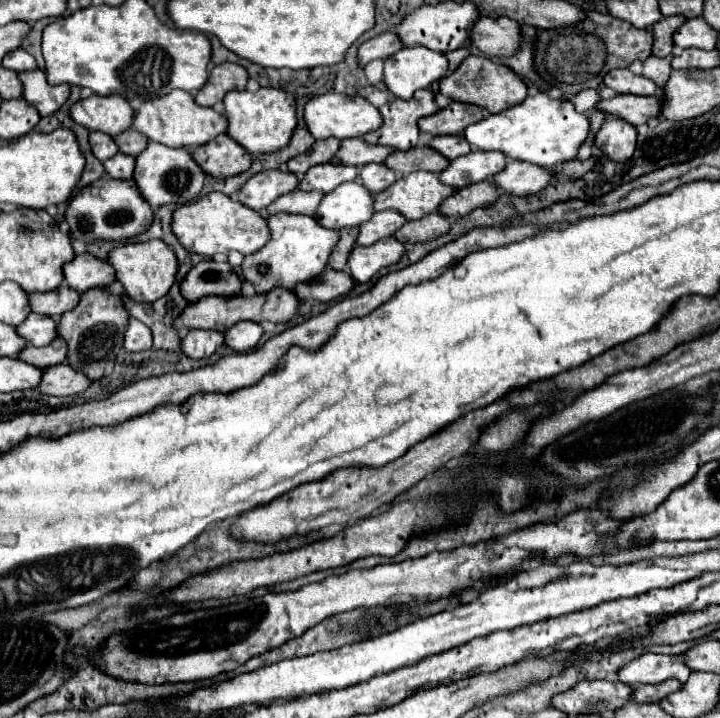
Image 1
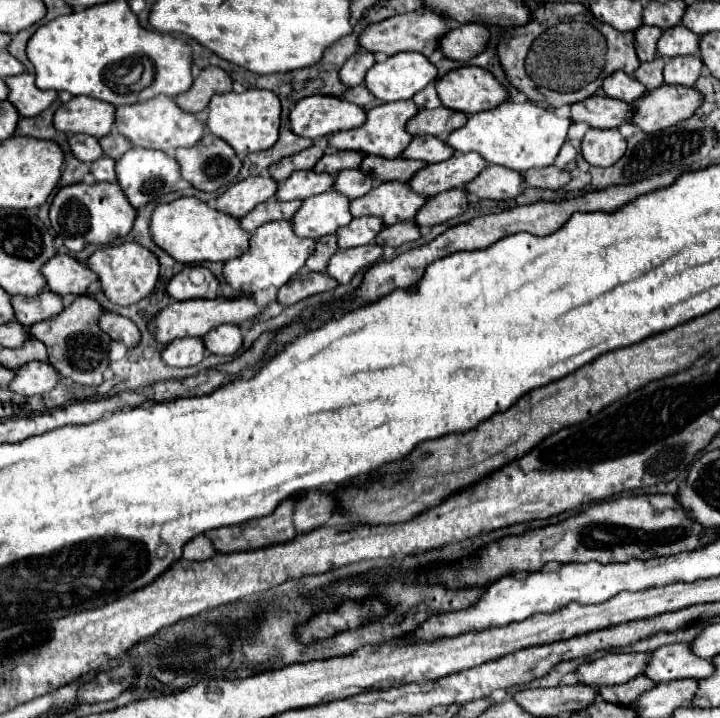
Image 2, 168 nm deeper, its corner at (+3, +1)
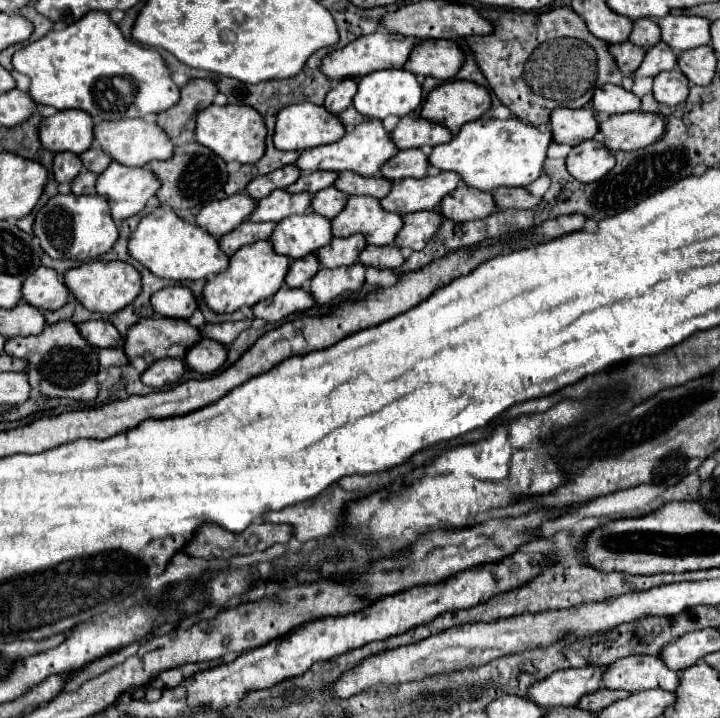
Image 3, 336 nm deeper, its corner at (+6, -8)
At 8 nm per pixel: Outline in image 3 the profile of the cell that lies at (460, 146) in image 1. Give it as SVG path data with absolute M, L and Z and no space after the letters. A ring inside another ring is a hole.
M413 148L413 150L399 150L393 158L389 158L379 174L391 182L395 180L403 180L403 178L423 178L425 172L429 168L429 162L427 162L427 156Z

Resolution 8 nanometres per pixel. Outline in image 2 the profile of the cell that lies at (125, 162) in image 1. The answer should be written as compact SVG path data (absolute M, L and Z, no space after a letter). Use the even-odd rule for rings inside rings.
M100 157L92 163L92 175L96 181L116 181L116 161L108 157Z

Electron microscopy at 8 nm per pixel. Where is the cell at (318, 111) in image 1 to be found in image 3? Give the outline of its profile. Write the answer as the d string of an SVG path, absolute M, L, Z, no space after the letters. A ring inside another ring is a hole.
M301 102L301 104L291 104L285 106L277 114L275 122L275 134L273 134L273 144L277 150L307 150L315 148L321 144L331 144L337 142L345 134L345 126L337 116L327 112L323 106L311 104L311 102Z

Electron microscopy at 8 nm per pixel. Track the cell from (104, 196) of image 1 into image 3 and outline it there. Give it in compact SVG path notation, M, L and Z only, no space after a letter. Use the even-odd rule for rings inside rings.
M53 196L43 208L39 208L33 224L35 236L41 240L41 248L51 258L67 258L67 260L93 260L113 248L119 238L117 226L109 216L109 204L101 200L101 196Z

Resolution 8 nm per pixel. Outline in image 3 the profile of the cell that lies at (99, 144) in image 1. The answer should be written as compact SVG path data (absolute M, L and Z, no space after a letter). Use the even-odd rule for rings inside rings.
M59 152L53 158L53 178L57 184L71 182L81 172L81 160L77 154L71 152Z

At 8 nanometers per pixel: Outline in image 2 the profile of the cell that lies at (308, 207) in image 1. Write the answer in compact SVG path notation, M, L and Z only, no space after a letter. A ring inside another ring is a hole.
M270 199L266 203L260 203L258 207L254 207L246 217L240 219L240 225L248 231L254 233L260 225L268 223L268 221L276 221L276 219L292 219L294 213L300 209L302 201L278 201L278 199Z

